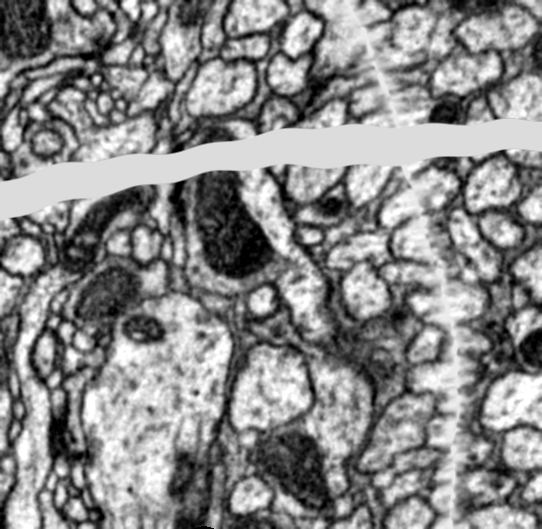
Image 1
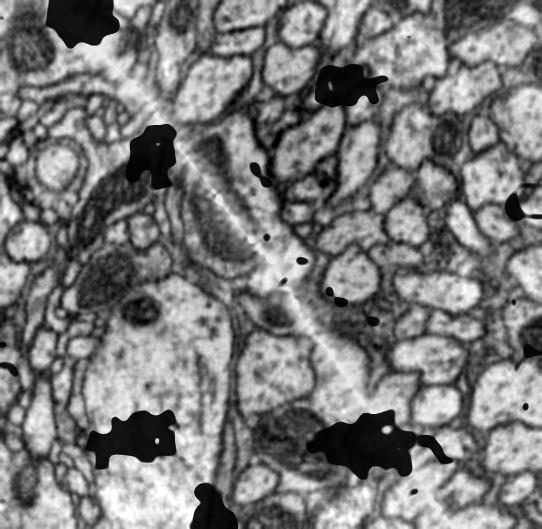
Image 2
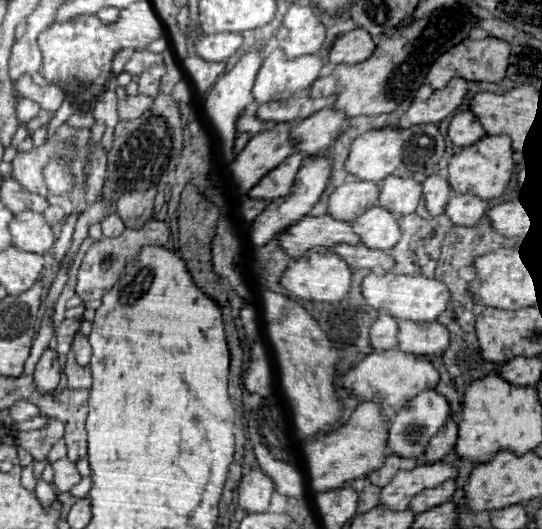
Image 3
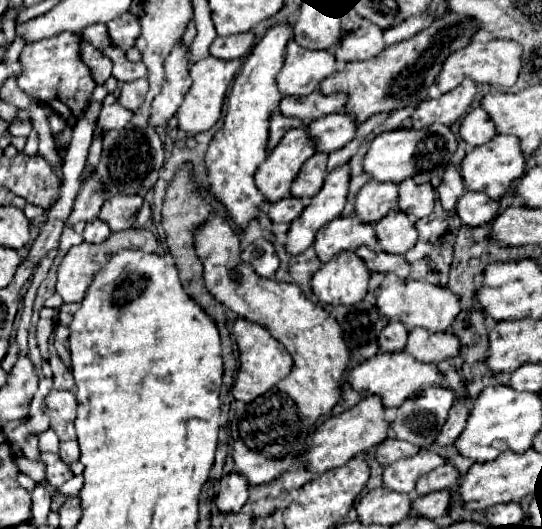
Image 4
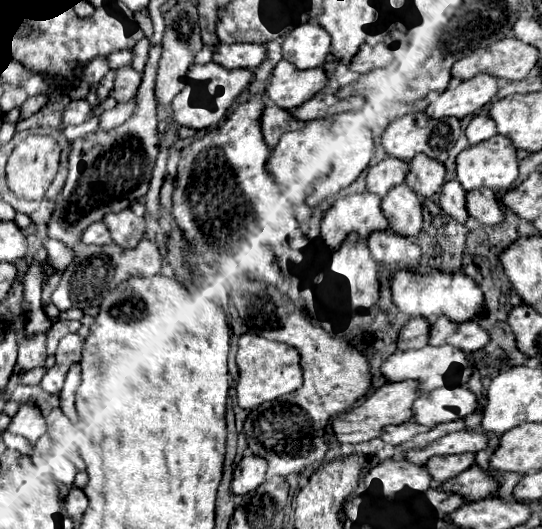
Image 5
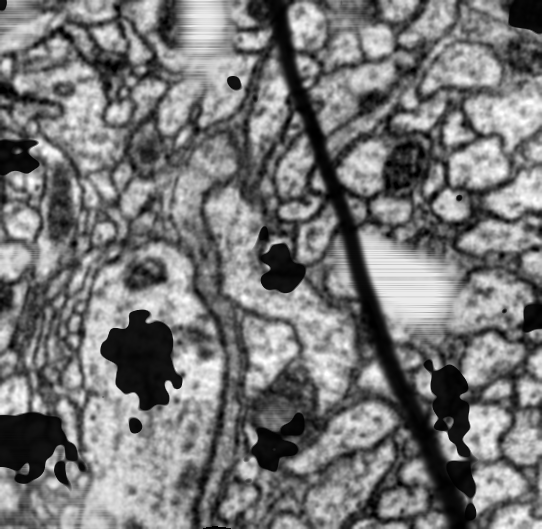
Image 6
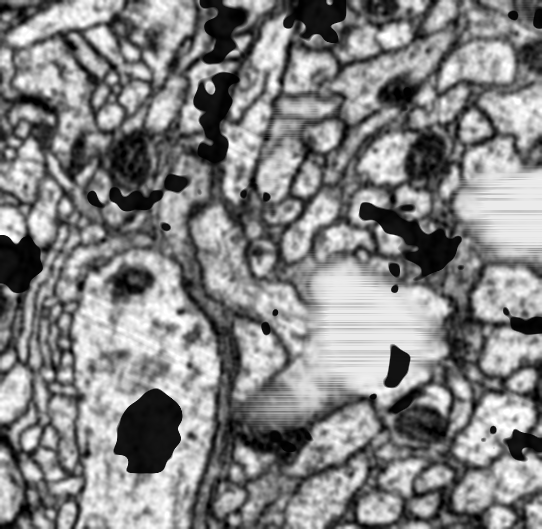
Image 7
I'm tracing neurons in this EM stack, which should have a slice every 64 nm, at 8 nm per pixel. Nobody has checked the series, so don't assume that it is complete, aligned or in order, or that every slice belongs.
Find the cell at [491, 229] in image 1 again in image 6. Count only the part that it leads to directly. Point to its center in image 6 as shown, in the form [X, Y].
[454, 207]

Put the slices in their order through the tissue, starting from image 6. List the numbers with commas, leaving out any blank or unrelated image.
6, 7, 4, 3, 5, 2, 1

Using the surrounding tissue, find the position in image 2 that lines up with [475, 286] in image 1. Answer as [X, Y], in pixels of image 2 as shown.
[476, 276]

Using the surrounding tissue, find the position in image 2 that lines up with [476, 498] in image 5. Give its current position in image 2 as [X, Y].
[454, 510]

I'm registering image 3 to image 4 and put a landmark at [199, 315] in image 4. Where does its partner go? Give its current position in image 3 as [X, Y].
[200, 302]

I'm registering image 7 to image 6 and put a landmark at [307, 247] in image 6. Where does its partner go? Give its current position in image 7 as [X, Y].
[288, 253]

